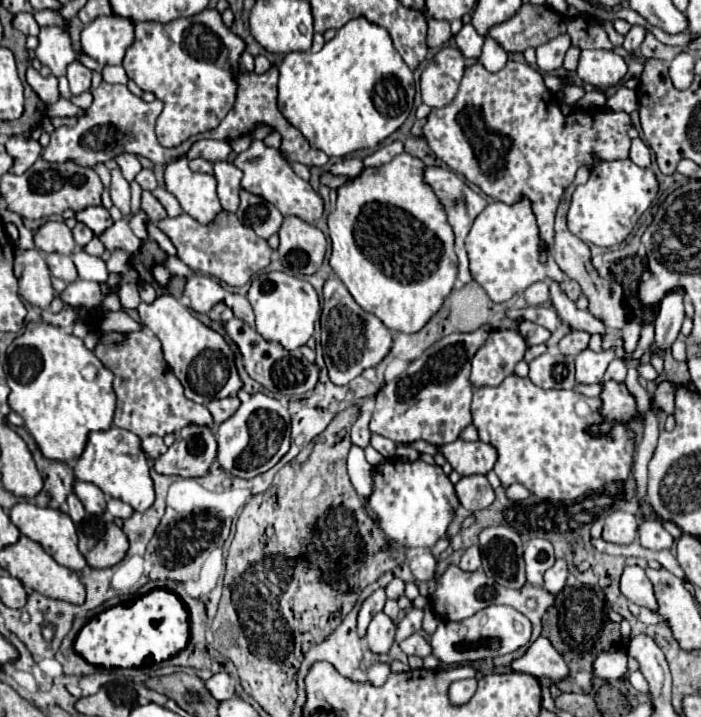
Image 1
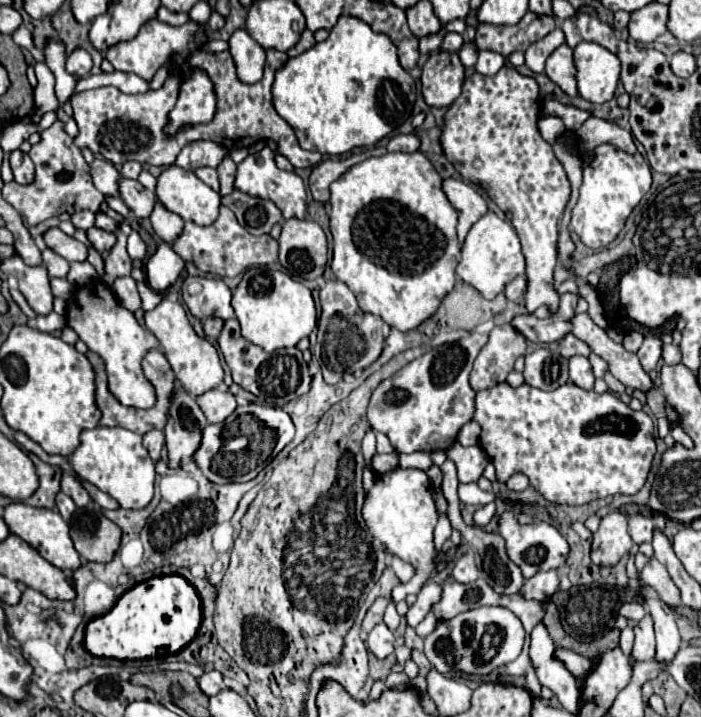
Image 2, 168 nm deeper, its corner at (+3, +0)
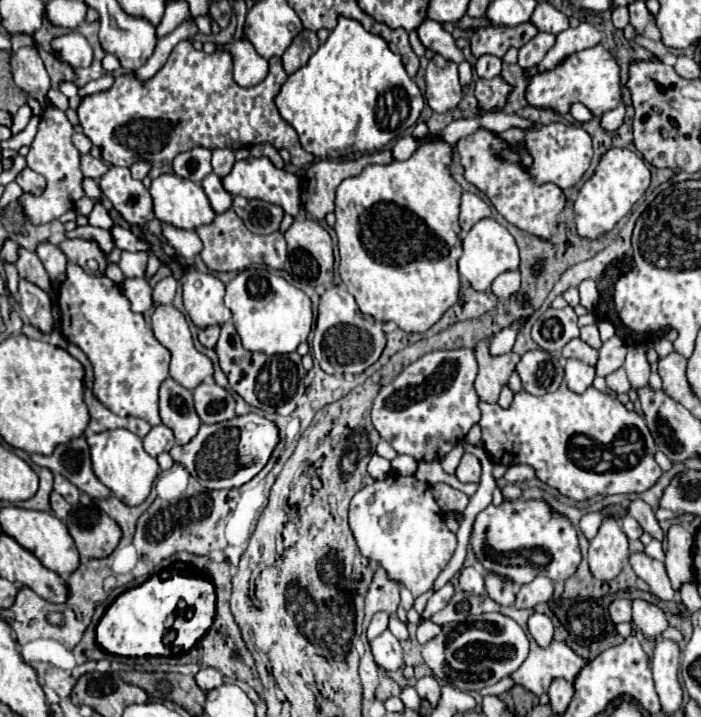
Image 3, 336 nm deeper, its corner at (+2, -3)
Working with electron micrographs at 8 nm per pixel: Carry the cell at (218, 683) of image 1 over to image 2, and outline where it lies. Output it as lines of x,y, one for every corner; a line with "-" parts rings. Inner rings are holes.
216,670
204,672
204,676
198,680
198,684
200,684
200,688
202,688
202,692
204,692
206,696
216,696
216,694
222,690
222,686
224,686
222,674
216,672

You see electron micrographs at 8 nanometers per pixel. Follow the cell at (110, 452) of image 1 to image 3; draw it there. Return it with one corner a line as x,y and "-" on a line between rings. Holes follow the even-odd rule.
113,429
113,431
103,431
87,437
89,447
91,447
91,461
93,461
93,471
99,477
99,481
111,489
111,493
121,499
127,505
139,505
147,499
151,485
155,477
159,475
159,465
157,461
143,449
143,441
127,431
127,429

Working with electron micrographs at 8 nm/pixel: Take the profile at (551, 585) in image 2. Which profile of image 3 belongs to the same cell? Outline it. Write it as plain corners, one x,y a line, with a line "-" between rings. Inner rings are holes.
539,575
531,583
519,587
517,599
515,599
515,607
517,609
533,609
539,603
549,601
551,595
553,595
553,581
543,577
543,575

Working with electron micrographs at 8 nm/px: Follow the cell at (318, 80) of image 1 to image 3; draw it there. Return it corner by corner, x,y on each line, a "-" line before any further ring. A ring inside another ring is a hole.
341,17
309,63
289,75
275,97
275,105
299,133
307,153
317,159
337,159
357,151
381,149
393,137
405,135
421,115
423,95
385,39
371,35
361,23

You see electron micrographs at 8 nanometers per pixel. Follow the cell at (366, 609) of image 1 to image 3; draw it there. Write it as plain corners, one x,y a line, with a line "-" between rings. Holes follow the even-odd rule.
375,613
373,615
373,619
371,619
371,625
369,625
369,629
367,629
367,637
369,637
369,641
371,639
375,639
377,635
381,635
385,629
387,629
387,625
389,625
389,613

